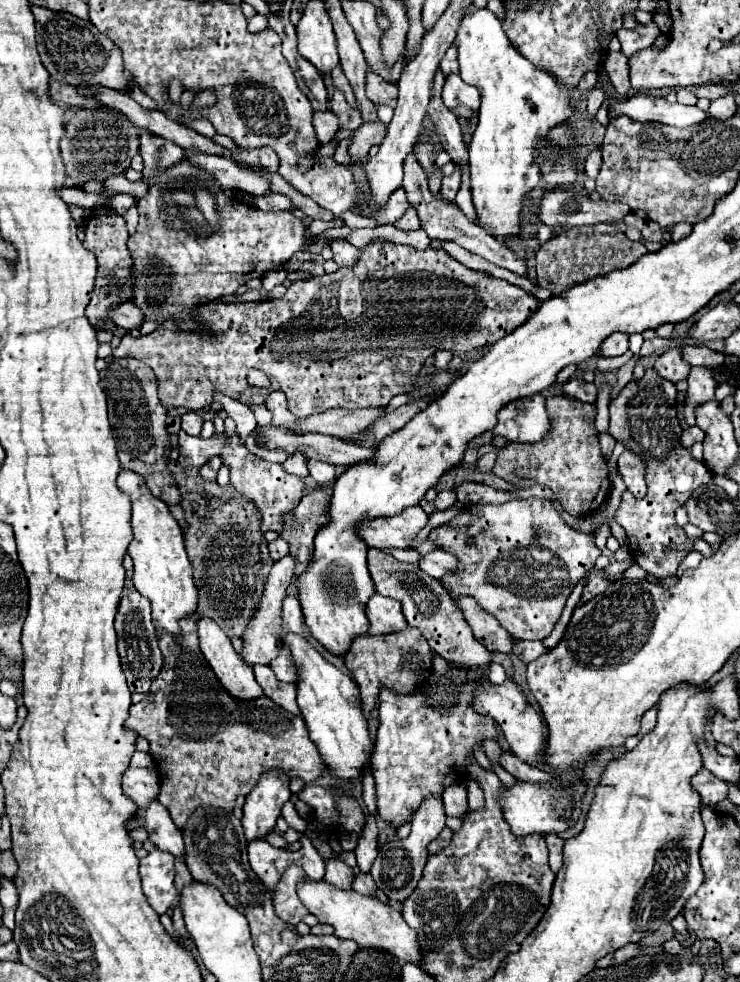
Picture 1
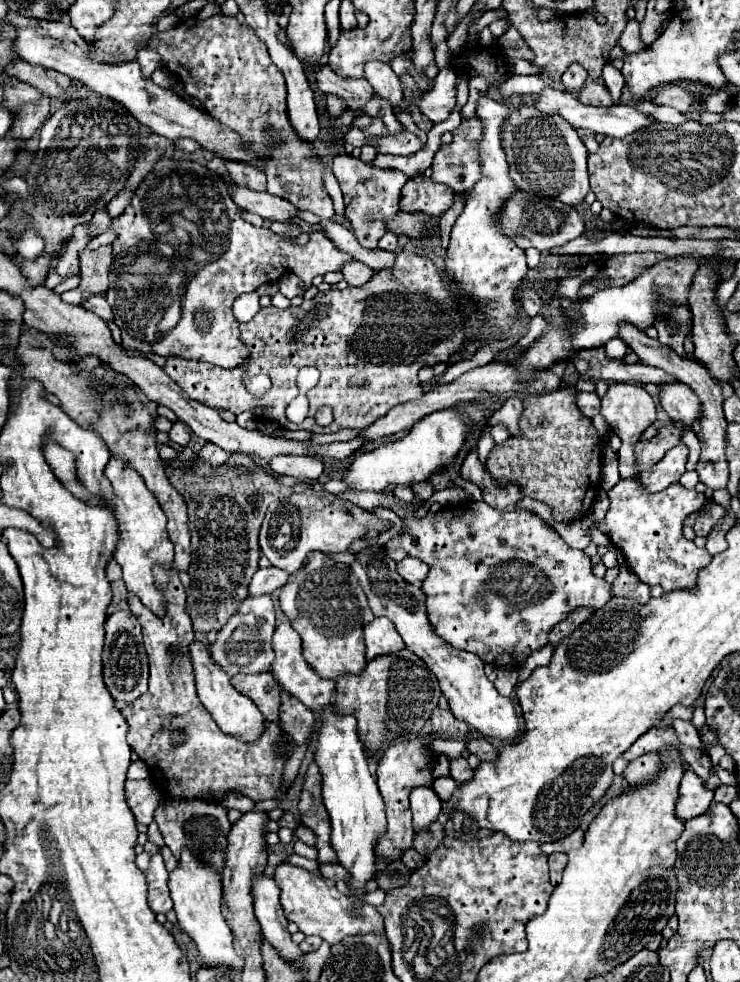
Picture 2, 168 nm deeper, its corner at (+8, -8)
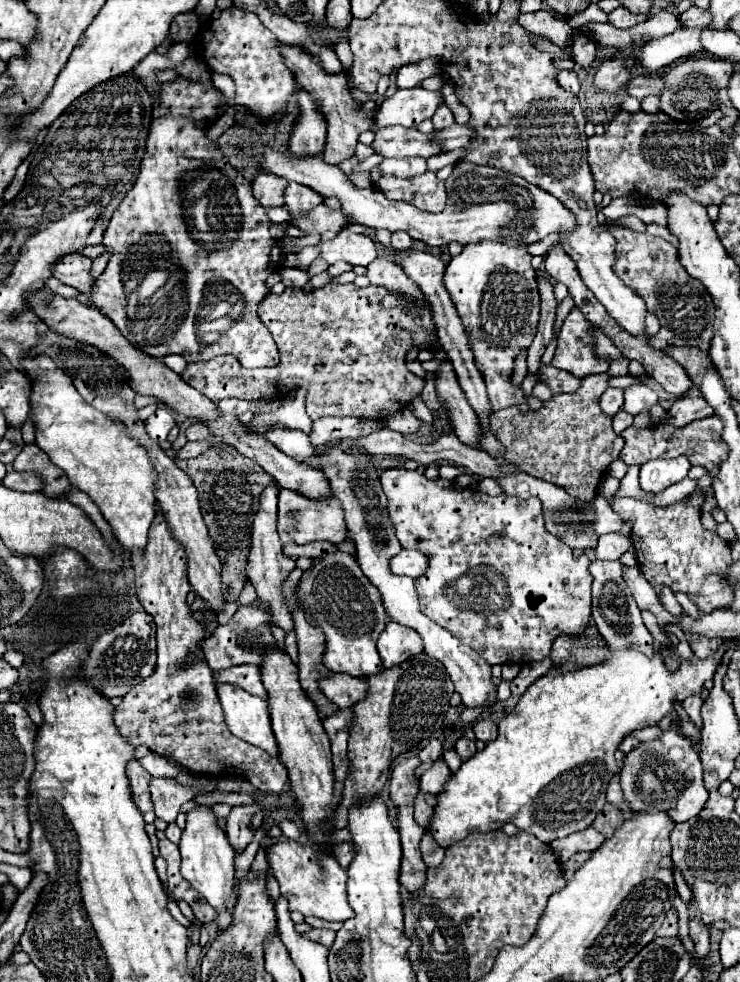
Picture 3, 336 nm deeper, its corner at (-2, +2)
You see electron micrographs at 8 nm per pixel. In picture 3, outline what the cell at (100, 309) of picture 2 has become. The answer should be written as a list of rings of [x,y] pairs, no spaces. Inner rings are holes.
[[[74,252],[70,256],[62,256],[62,260],[54,264],[52,276],[56,276],[62,284],[88,294],[92,292],[92,284],[94,284],[94,280],[90,278],[90,268],[92,268],[92,260],[88,260],[84,254]]]

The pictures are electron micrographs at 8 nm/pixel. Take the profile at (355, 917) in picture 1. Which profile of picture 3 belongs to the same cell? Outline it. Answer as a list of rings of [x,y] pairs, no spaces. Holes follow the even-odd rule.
[[[278,840],[266,850],[266,860],[272,876],[280,884],[280,894],[288,900],[290,910],[332,922],[344,922],[352,916],[352,908],[346,900],[346,870],[332,856],[324,856],[312,846],[296,840]]]

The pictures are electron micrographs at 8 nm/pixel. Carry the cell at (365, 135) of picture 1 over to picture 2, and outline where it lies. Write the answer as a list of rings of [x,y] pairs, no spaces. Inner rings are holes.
[[[404,130],[400,134],[388,134],[388,136],[376,136],[376,148],[382,154],[400,154],[408,156],[422,148],[422,142],[416,134]]]

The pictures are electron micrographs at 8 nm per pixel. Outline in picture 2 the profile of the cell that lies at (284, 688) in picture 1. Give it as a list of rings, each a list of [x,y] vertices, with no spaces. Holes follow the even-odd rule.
[[[236,674],[232,676],[232,684],[236,690],[246,694],[256,702],[260,712],[268,722],[280,720],[280,706],[282,706],[282,688],[272,678],[272,674]]]

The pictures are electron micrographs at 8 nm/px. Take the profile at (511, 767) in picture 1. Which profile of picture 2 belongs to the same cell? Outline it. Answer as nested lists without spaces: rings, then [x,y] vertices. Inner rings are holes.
[[[486,738],[468,742],[468,752],[470,752],[470,754],[476,754],[482,762],[496,762],[496,758],[498,758],[496,746],[494,746],[492,742],[488,742]]]

